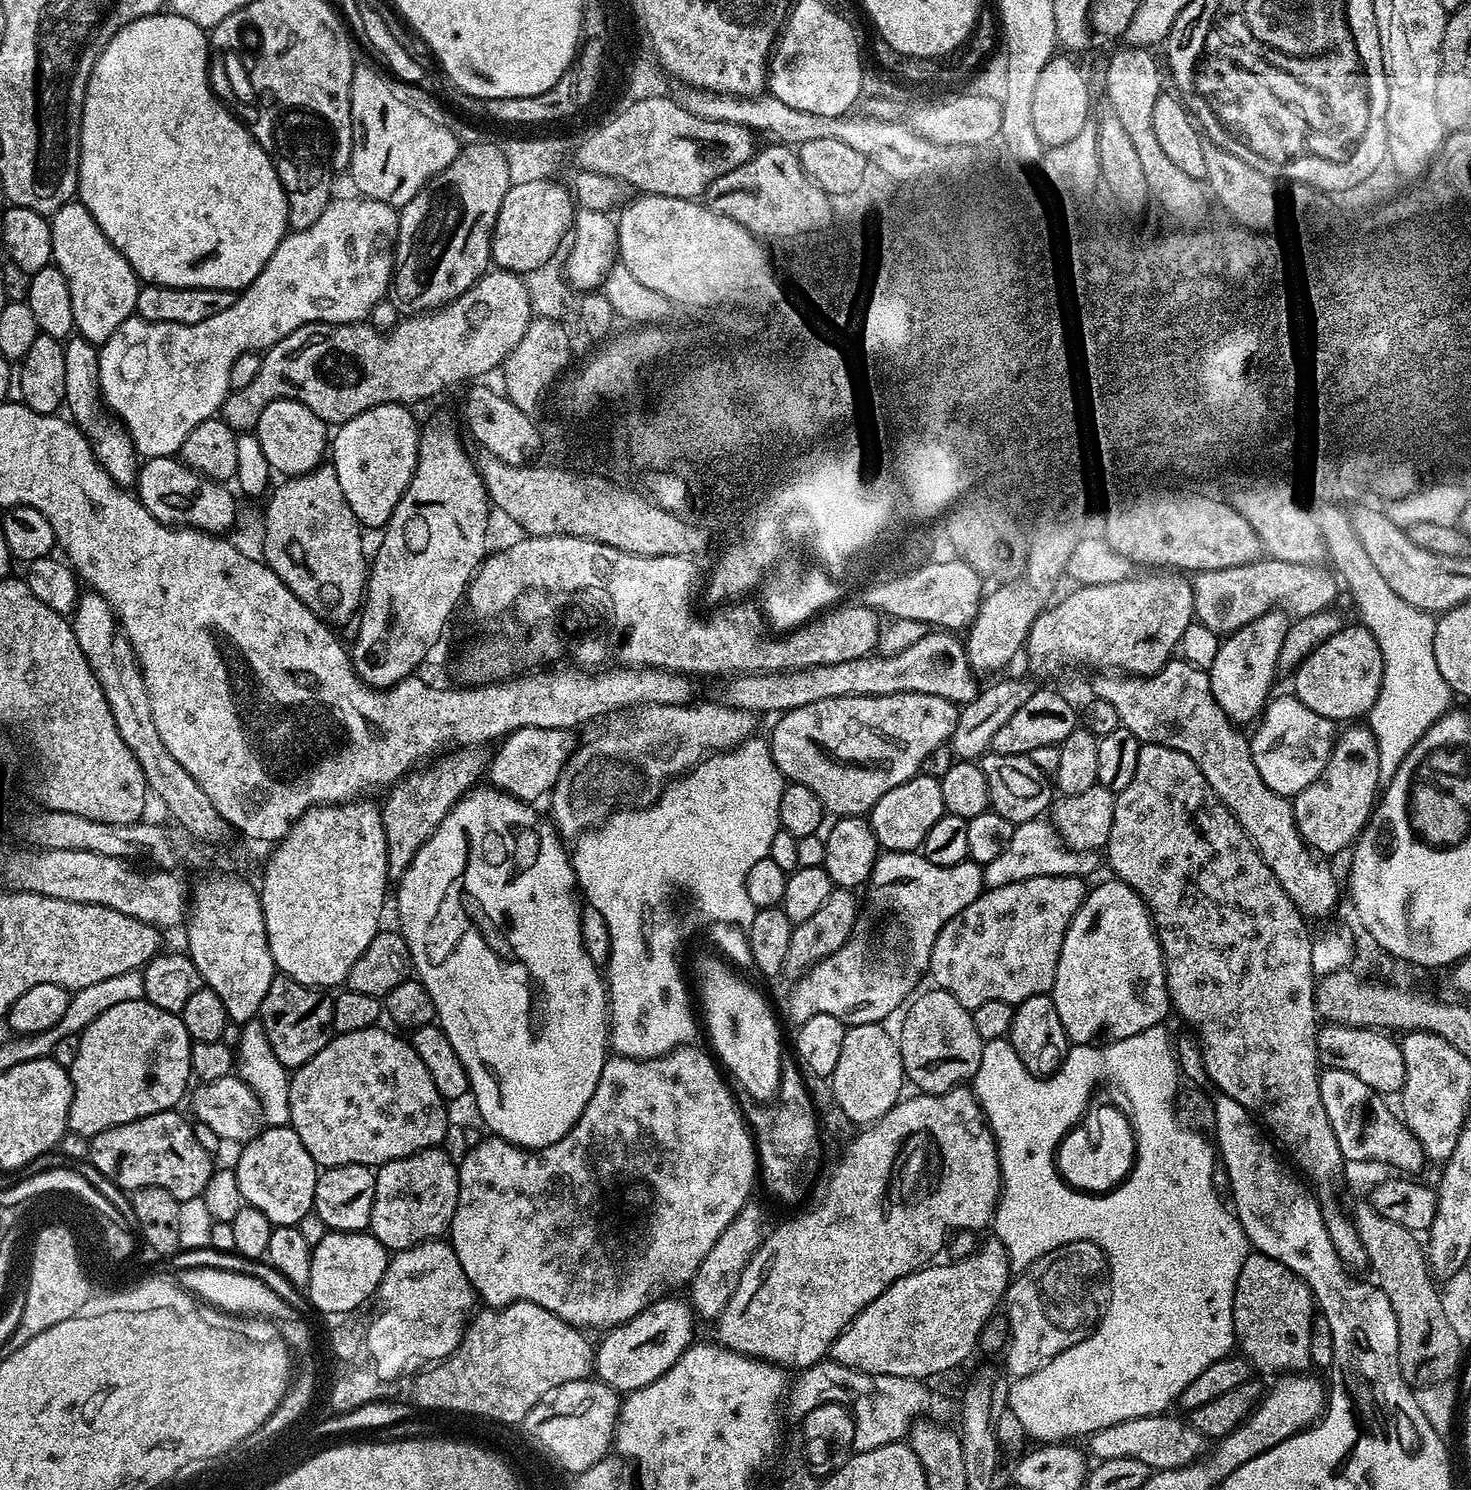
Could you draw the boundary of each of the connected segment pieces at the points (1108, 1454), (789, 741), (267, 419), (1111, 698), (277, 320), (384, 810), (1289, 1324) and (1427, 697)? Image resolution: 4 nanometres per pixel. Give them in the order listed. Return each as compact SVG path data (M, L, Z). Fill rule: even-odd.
M1172 1414L1130 1418L1092 1433L1087 1437L1086 1448L1093 1457L1096 1455L1097 1461L1134 1458L1138 1462L1146 1462L1149 1470L1158 1472L1184 1468L1188 1464L1195 1464L1206 1452L1206 1437L1197 1428L1189 1426L1185 1421L1184 1424L1180 1420L1175 1420Z
M903 692L902 694L886 694L885 696L843 696L842 698L822 698L822 702L810 702L801 708L795 708L789 712L783 713L780 720L772 728L770 735L770 751L778 770L783 774L785 781L806 786L806 790L814 790L822 802L825 813L833 817L841 816L864 816L871 813L874 802L882 798L889 790L894 790L894 786L902 786L911 776L920 772L922 762L930 750L938 750L945 747L952 739L952 732L955 730L956 723L959 720L961 709L946 698L938 698L934 694L914 694L913 692Z
M293 400L270 402L258 418L254 434L262 446L262 454L266 454L266 462L272 467L273 473L280 475L281 472L281 477L284 478L302 476L307 472L314 471L315 468L325 463L326 453L330 448L329 425L325 424L322 418L318 418L318 414L314 414L314 410L302 406L302 402L294 402Z
M1173 658L1164 664L1162 670L1156 672L1152 676L1125 676L1122 674L1111 674L1108 672L1095 676L1098 677L1093 677L1091 679L1095 699L1104 700L1110 703L1110 706L1112 706L1118 713L1121 727L1130 730L1130 732L1134 734L1141 743L1170 746L1171 749L1176 749L1180 753L1186 754L1186 756L1190 757L1191 760L1194 761L1195 765L1202 770L1202 774L1205 778L1207 778L1208 783L1210 783L1211 789L1214 790L1215 794L1217 794L1219 800L1223 802L1223 804L1227 806L1232 813L1234 813L1236 820L1241 826L1243 826L1243 829L1246 830L1249 838L1252 840L1252 844L1258 850L1258 854L1262 854L1262 862L1266 862L1266 866L1270 866L1270 870L1278 878L1278 882L1282 886L1282 890L1286 890L1286 894L1290 894L1290 898L1294 901L1296 907L1300 909L1301 913L1303 913L1305 917L1312 918L1312 915L1314 915L1315 912L1332 912L1335 910L1336 899L1340 896L1340 888L1336 885L1336 876L1332 873L1331 866L1328 865L1331 863L1329 863L1327 859L1321 858L1317 855L1317 853L1313 852L1301 838L1300 831L1297 828L1296 819L1293 816L1291 801L1285 796L1278 795L1276 791L1270 790L1270 788L1266 786L1265 782L1262 781L1262 776L1258 773L1258 768L1254 764L1251 741L1247 738L1246 734L1244 736L1241 733L1243 731L1235 725L1225 711L1218 706L1218 702L1214 698L1213 691L1210 690L1209 676L1205 669L1195 667L1183 658Z
M356 194L351 195L345 200L333 199L332 203L326 206L326 210L322 210L322 218L318 218L318 222L314 222L314 226L306 226L306 230L298 230L297 232L289 231L285 235L284 241L274 250L274 254L270 254L266 266L260 271L255 282L237 295L230 310L222 310L222 314L214 314L214 318L206 318L206 322L198 322L197 324L150 322L133 314L126 322L122 322L122 326L118 326L118 330L114 330L114 334L105 344L99 345L101 397L107 411L123 424L125 432L132 439L132 444L141 457L176 456L186 442L190 430L194 430L194 426L198 426L202 422L213 419L219 413L220 405L224 403L230 391L228 386L230 366L234 366L234 358L238 358L238 354L263 353L265 350L273 348L278 342L282 342L282 338L294 334L294 330L307 324L358 324L367 321L375 304L389 295L394 271L397 209L386 202L361 198Z
M468 746L457 752L460 752L457 756L452 756L441 764L433 763L431 766L409 772L392 785L385 795L389 796L385 798L384 804L382 803L380 813L382 826L386 830L389 877L399 878L408 869L410 862L414 862L414 854L418 854L418 850L428 841L430 834L434 834L442 818L446 818L453 806L479 781L476 779L485 775L490 756L483 747ZM432 766L433 768L428 768Z
M1253 1251L1242 1262L1234 1290L1236 1344L1253 1369L1275 1374L1300 1374L1312 1364L1311 1334L1314 1297L1308 1284L1282 1262Z
M1336 516L1329 520L1328 524L1321 525L1325 555L1334 564L1333 569L1339 579L1346 582L1346 590L1352 596L1353 607L1361 618L1361 625L1368 628L1374 634L1375 641L1378 642L1379 650L1382 651L1383 658L1383 682L1379 690L1379 696L1375 700L1374 706L1368 715L1368 727L1375 736L1378 743L1379 776L1381 783L1387 784L1392 780L1394 774L1401 765L1402 759L1417 744L1418 739L1438 720L1445 715L1451 707L1450 698L1454 693L1449 684L1438 671L1438 664L1434 655L1434 630L1436 629L1435 617L1419 608L1410 606L1408 602L1402 600L1395 594L1386 583L1386 578L1382 577L1374 562L1370 559L1370 554L1366 553L1366 548L1361 540L1353 532L1351 519L1344 516Z

